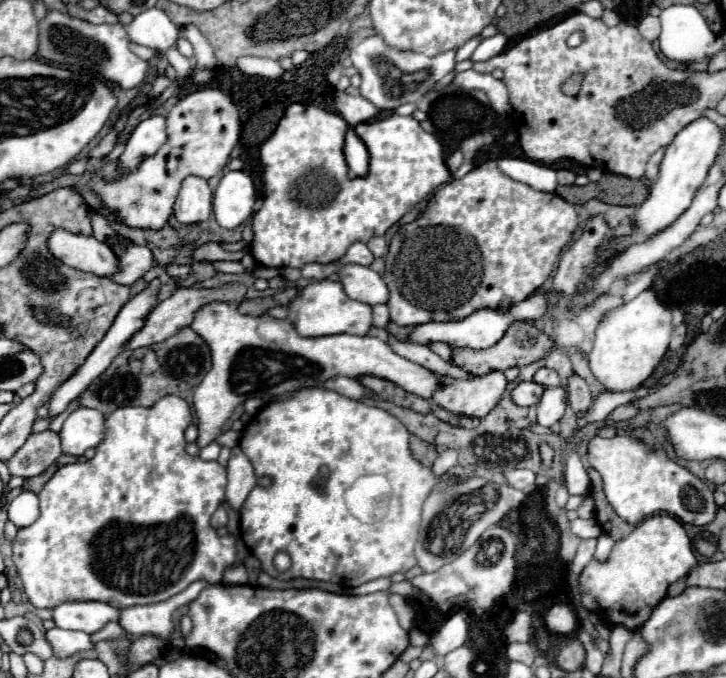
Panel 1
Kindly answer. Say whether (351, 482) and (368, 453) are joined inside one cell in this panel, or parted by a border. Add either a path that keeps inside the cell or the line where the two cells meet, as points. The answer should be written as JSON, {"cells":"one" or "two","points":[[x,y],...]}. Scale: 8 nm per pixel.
{"cells":"one","points":[[362,460]]}

